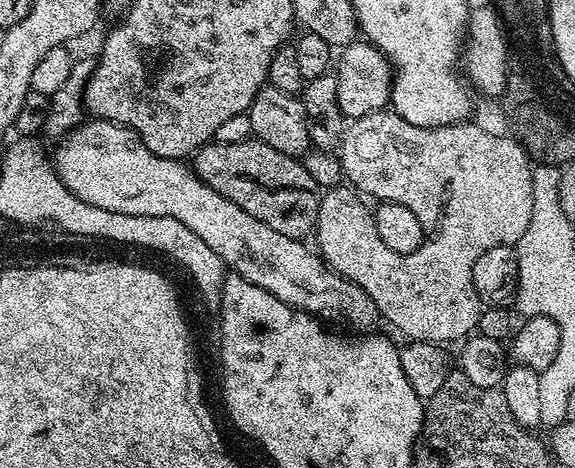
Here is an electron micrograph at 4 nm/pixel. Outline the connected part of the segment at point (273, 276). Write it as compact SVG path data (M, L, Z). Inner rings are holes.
M89 118L78 123L58 144L61 145L58 146L57 153L54 156L52 153L51 156L51 167L63 186L67 186L71 194L75 194L75 198L83 198L83 202L91 202L91 206L99 206L99 210L115 210L115 214L170 216L183 222L187 230L195 230L195 234L199 234L199 238L203 238L203 242L207 242L207 246L211 246L211 250L219 254L226 269L275 294L275 298L279 298L279 302L287 302L287 306L310 312L316 317L319 312L326 312L330 315L330 321L334 316L339 316L342 325L350 324L353 327L350 329L361 334L372 333L376 329L373 327L382 323L380 310L376 308L375 302L371 302L368 294L345 276L337 280L337 277L325 272L327 264L312 247L308 248L308 243L287 238L287 234L271 230L271 226L267 226L259 218L251 218L247 210L239 210L235 202L211 190L211 186L199 179L188 163L163 158L147 150L145 143L130 128L116 124L114 120Z

